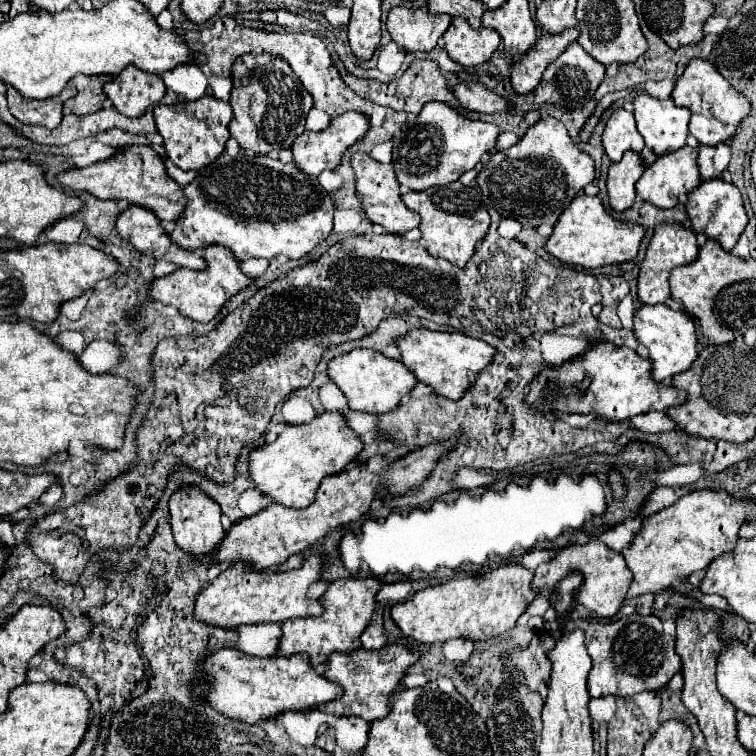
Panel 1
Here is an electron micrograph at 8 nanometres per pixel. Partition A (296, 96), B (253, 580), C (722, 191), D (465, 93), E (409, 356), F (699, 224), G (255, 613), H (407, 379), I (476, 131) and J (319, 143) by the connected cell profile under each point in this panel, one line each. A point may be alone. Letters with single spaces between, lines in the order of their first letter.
A
B G
C F
D
E
H
I
J

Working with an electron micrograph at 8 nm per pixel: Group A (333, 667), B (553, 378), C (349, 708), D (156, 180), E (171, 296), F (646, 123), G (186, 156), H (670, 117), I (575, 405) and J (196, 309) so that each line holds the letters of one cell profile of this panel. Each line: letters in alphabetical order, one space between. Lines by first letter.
A C
B I
D
E J
F H
G

